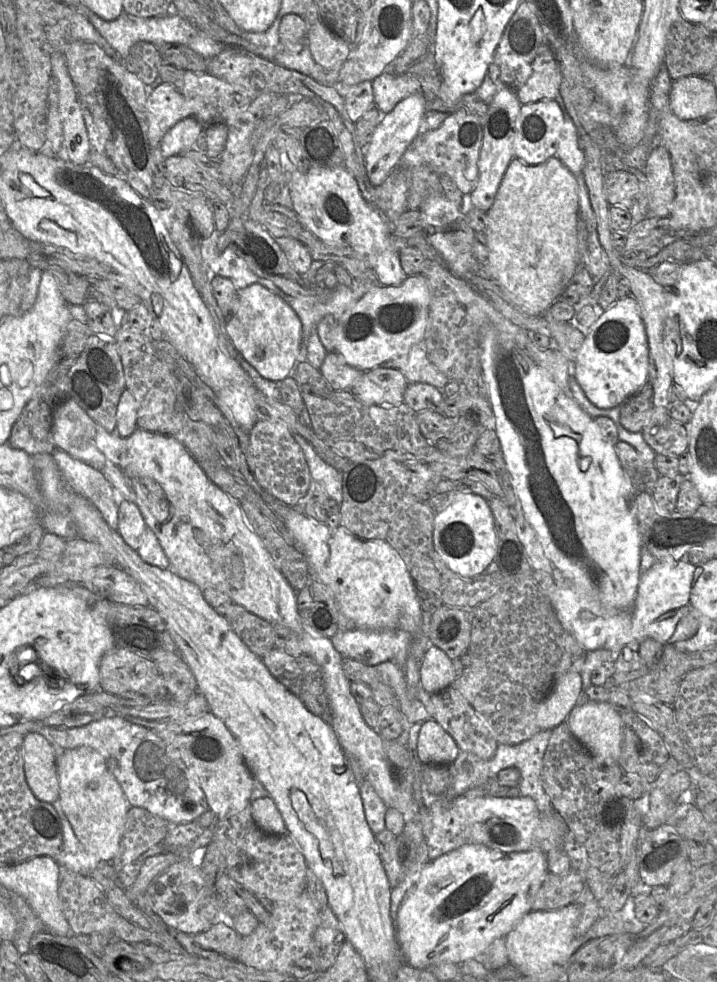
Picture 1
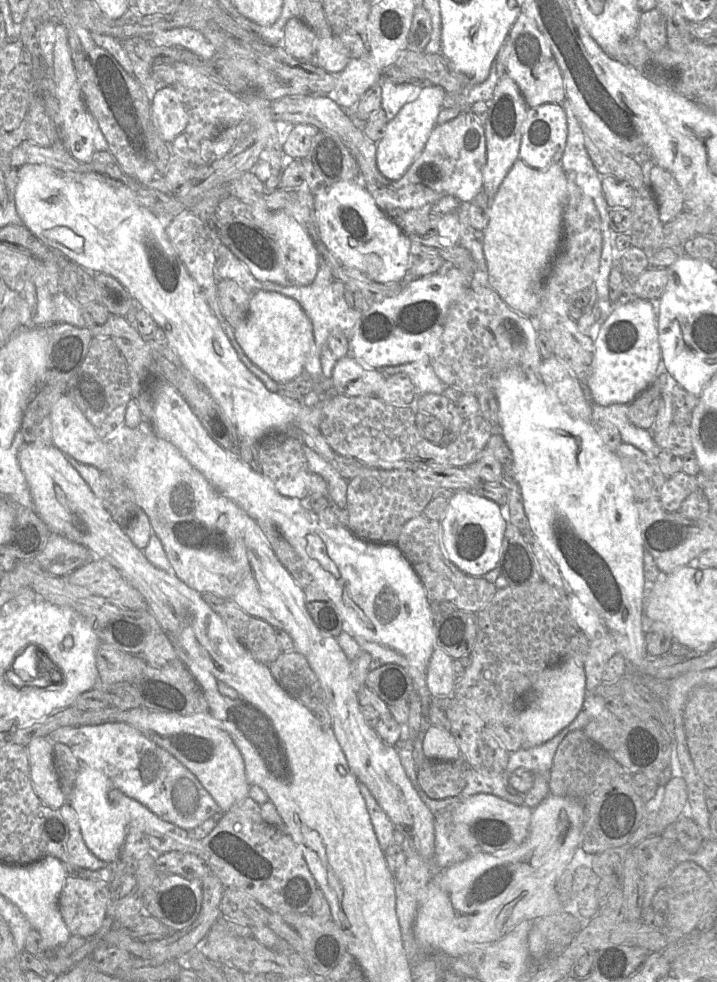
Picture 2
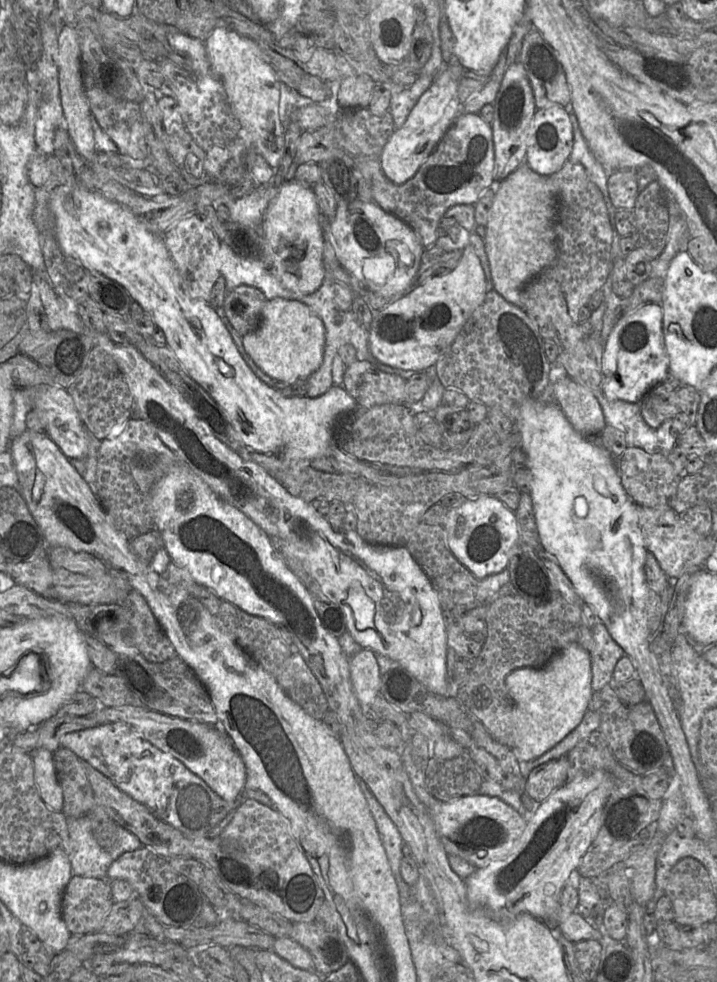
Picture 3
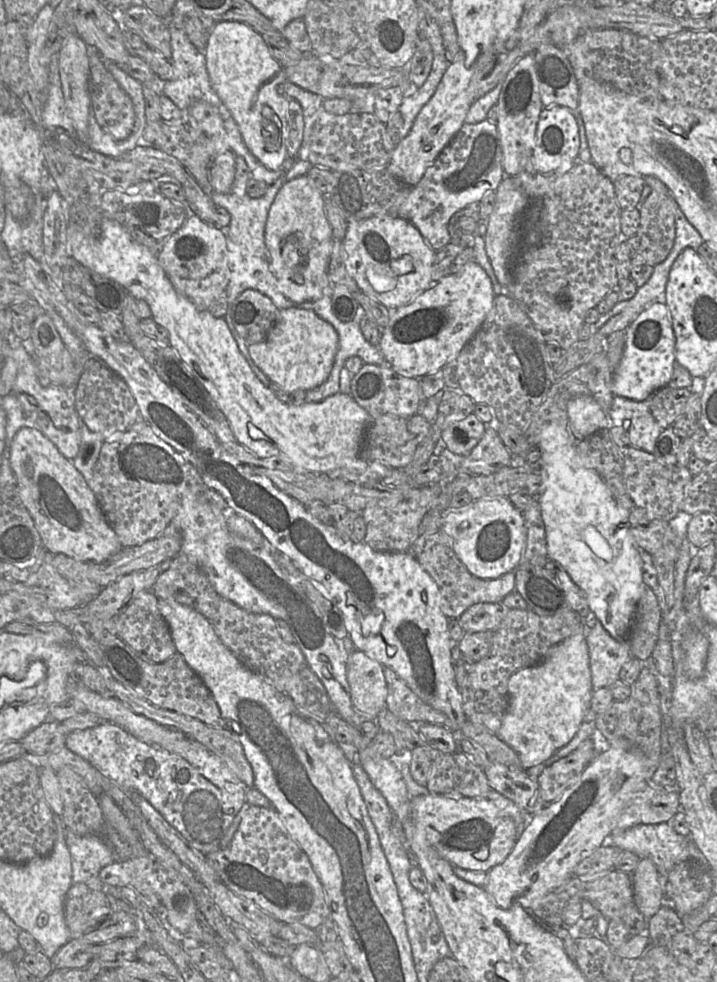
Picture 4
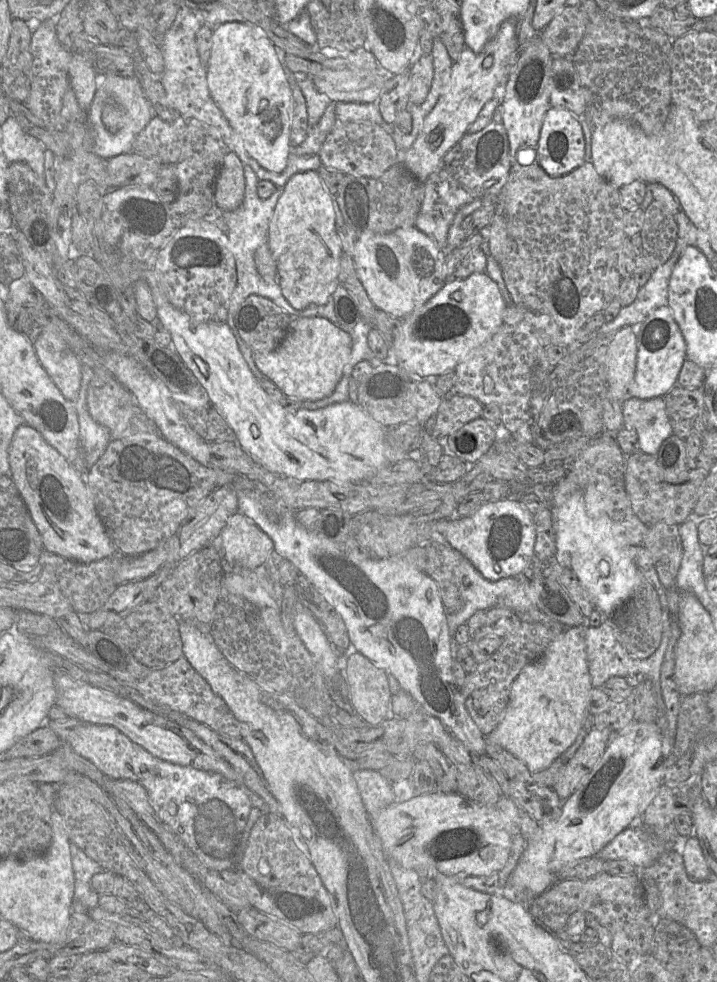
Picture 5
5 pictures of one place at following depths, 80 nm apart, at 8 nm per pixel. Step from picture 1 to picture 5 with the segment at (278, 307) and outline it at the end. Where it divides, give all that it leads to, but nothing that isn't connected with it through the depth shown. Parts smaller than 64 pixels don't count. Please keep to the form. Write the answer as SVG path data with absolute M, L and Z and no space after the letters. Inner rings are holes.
M293 317L291 323L289 324L287 333L278 347L269 353L253 353L254 361L258 369L263 373L263 375L272 381L281 391L288 397L303 399L303 400L320 400L329 396L335 389L337 383L343 376L344 366L350 359L352 348L352 339L348 332L344 331L342 328L330 322L328 319L323 317Z

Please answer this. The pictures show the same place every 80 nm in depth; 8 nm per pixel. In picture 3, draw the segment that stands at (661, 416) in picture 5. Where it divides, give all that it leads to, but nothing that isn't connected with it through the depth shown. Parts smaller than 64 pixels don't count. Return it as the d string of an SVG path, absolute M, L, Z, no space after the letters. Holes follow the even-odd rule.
M598 391L598 401L606 424L624 431L627 447L639 447L647 453L657 452L655 429L644 421L640 403L608 400L601 391Z

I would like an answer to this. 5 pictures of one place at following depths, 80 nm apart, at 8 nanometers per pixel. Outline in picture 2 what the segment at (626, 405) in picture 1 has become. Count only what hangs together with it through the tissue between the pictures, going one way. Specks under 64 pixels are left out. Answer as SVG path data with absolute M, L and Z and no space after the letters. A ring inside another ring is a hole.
M657 378L628 405L629 421L639 428L651 430L661 401L661 383Z

